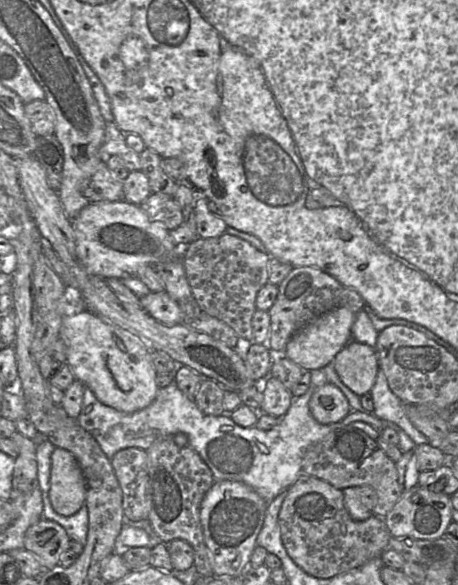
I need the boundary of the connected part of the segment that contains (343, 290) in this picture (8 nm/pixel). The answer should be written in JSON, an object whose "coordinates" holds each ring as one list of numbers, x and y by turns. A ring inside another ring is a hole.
{"coordinates":[[310,266,294,267,278,285,276,301,268,311,270,332,267,345,274,355,282,355,291,337,321,315,342,307,357,314,365,305,357,291,342,285,322,270]]}

